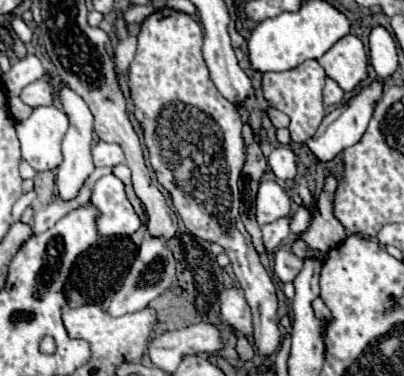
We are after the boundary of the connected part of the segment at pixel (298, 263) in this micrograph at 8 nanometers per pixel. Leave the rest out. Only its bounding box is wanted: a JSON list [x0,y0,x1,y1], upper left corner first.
[274,249,302,283]

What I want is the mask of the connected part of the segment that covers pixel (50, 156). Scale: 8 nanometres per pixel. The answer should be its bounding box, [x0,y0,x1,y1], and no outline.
[18,105,68,171]

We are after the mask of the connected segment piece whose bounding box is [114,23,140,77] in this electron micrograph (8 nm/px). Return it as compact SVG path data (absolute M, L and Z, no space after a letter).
M138 23L128 25L128 33L130 33L128 39L122 41L122 43L118 43L116 49L114 49L114 71L116 71L118 77L122 73L126 73L130 61L134 59L134 53L136 53L136 33L138 33L138 29L140 29Z

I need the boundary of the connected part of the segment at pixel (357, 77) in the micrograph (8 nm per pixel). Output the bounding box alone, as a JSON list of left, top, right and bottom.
[318,35,368,91]

